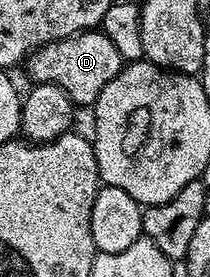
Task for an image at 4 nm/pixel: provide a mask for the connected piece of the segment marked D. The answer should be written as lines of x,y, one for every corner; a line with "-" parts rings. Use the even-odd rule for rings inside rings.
101,30
83,31
79,35
72,35
54,43
48,43
33,52
27,60
29,75
34,84
54,83
59,89
67,93
69,100
78,108
92,108
93,103
103,93
103,85
111,81
121,71
123,60
119,49
115,49
111,37
107,37

